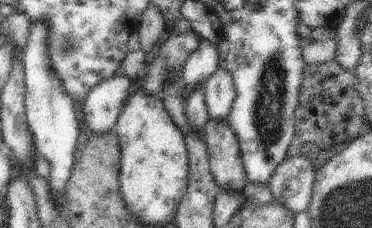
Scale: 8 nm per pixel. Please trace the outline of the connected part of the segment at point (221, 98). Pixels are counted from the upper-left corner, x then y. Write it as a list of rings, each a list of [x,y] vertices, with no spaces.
[[[221,68],[205,89],[210,118],[215,122],[225,122],[232,115],[234,104],[239,98],[233,75]]]

